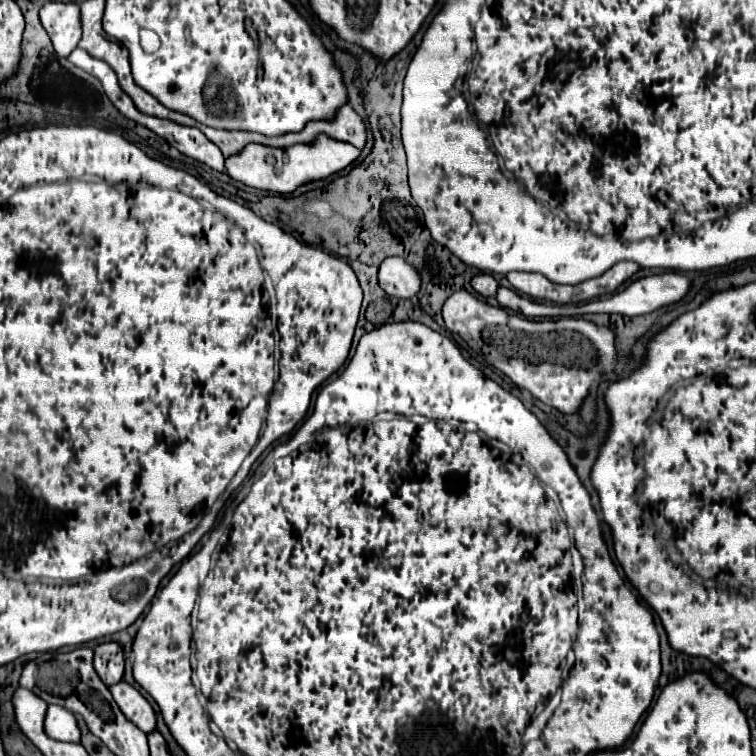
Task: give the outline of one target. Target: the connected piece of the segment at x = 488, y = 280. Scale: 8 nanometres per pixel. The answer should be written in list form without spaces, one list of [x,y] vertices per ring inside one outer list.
[[[477,274],[477,276],[473,276],[471,286],[473,286],[473,290],[475,290],[477,294],[489,298],[489,296],[495,296],[499,284],[497,284],[497,280],[495,280],[491,274]]]

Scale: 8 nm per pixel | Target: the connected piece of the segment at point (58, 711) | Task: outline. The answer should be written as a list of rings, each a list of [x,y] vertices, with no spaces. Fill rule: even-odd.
[[[49,706],[47,708],[45,732],[49,738],[61,740],[61,742],[79,742],[79,738],[81,738],[75,716],[61,706]]]

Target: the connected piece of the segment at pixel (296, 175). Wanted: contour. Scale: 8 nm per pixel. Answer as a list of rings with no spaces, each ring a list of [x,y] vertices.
[[[319,136],[319,140],[313,140],[311,144],[295,144],[291,148],[247,144],[241,152],[225,160],[225,168],[233,180],[243,182],[245,186],[267,190],[273,194],[289,194],[305,182],[321,180],[347,168],[359,154],[361,150],[353,144],[331,140],[331,136]]]

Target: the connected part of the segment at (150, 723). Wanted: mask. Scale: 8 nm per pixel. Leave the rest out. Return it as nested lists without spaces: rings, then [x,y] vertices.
[[[121,680],[119,684],[109,686],[117,706],[121,708],[121,712],[143,732],[151,732],[155,730],[155,712],[151,708],[151,704],[125,680]]]

